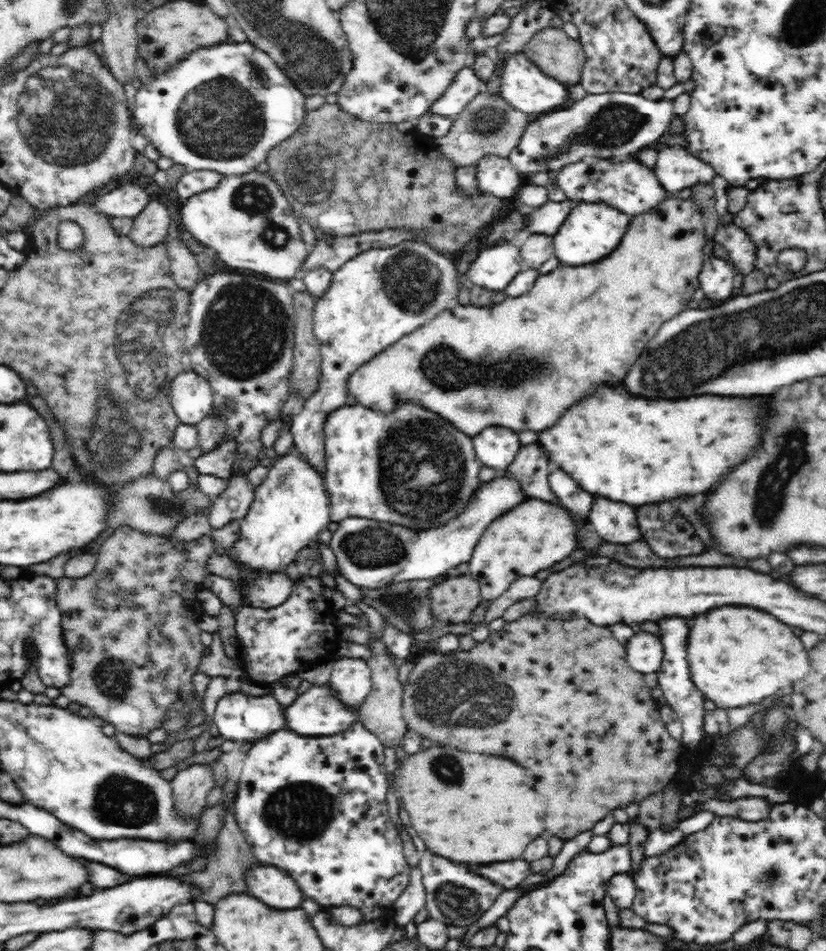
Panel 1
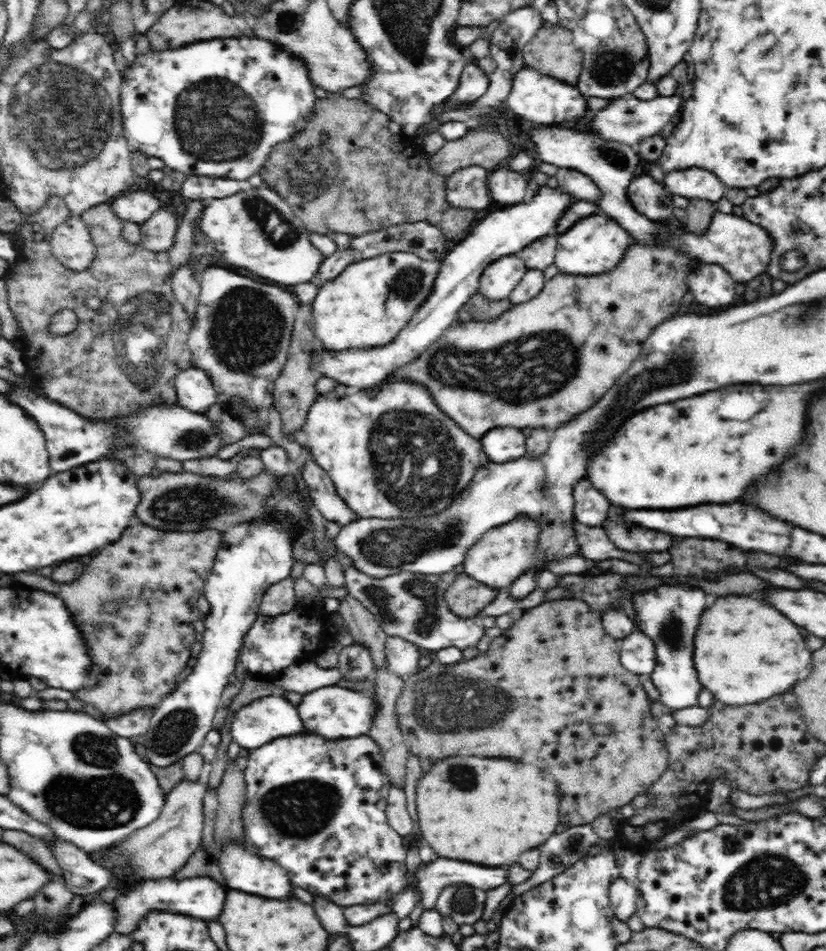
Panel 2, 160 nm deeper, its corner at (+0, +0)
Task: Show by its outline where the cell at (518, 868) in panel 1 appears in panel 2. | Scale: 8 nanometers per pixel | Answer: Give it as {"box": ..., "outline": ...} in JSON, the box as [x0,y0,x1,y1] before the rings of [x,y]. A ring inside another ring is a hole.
{"box":[404,857,507,910],"outline":[[[438,857],[429,863],[420,864],[414,872],[407,873],[406,878],[408,878],[408,882],[404,889],[416,889],[420,893],[425,910],[436,909],[440,893],[448,886],[470,884],[474,888],[486,891],[507,883],[506,872],[502,868],[486,868],[486,866],[478,866],[478,864],[472,864],[472,862],[456,862],[456,860],[448,860],[448,858],[442,857]]]}

